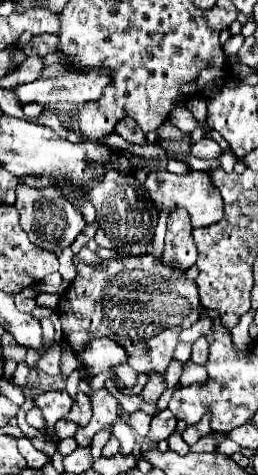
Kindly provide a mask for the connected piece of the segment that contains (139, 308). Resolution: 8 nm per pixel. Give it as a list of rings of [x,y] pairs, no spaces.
[[[84,247],[74,256],[77,275],[70,283],[58,303],[58,315],[62,321],[62,333],[74,351],[80,351],[90,339],[112,337],[118,341],[130,355],[128,363],[140,373],[158,371],[162,373],[172,361],[172,353],[178,345],[178,335],[182,329],[194,325],[202,313],[202,303],[198,297],[196,283],[186,279],[186,275],[176,275],[166,269],[160,259],[154,255],[138,255],[126,259],[108,259],[100,261],[88,247]]]

